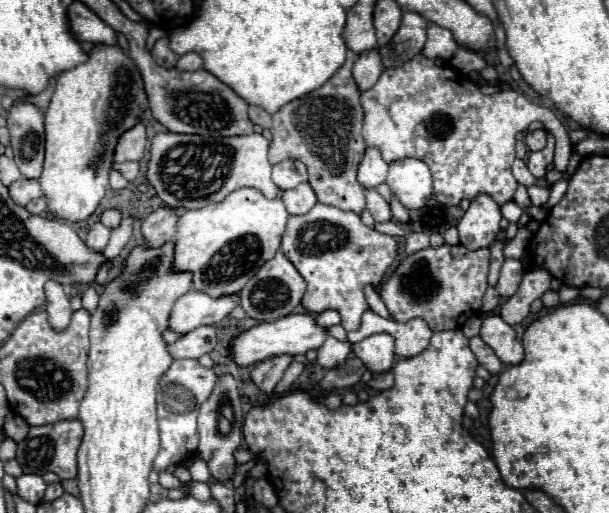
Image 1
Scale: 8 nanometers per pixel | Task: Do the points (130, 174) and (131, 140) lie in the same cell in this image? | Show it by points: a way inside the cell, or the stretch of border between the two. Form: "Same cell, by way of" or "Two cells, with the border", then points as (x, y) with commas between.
Two cells, with the border (114, 163), (123, 163), (130, 161), (141, 163)

